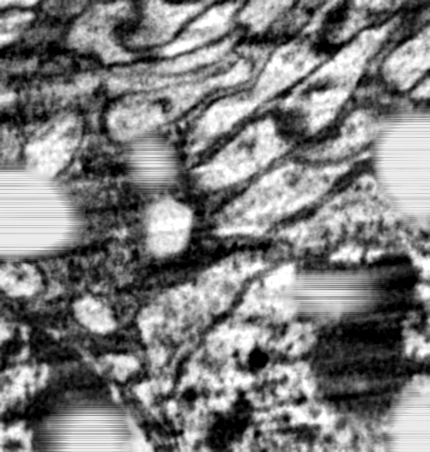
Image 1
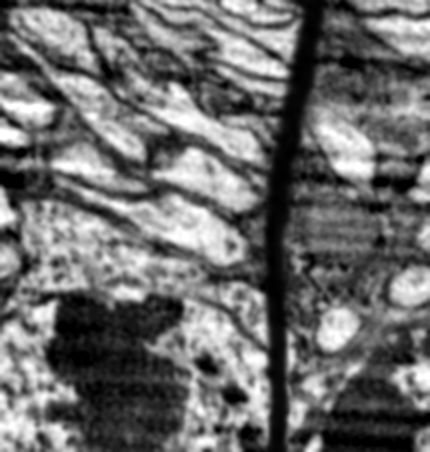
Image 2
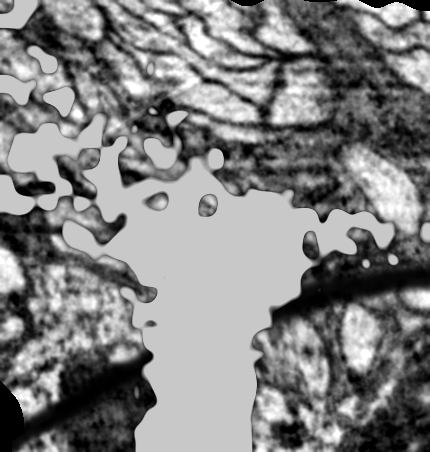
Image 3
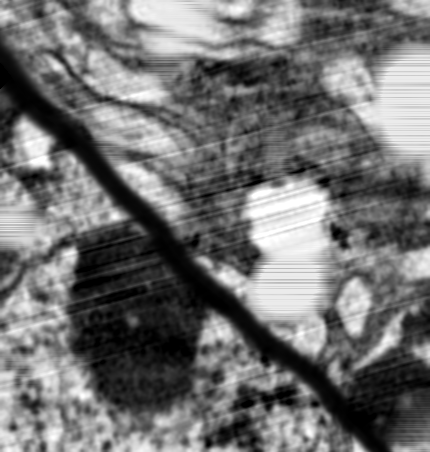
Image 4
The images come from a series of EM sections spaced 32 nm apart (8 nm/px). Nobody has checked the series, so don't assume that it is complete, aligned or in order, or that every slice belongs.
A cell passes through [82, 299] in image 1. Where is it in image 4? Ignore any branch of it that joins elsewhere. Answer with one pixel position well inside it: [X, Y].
[355, 302]

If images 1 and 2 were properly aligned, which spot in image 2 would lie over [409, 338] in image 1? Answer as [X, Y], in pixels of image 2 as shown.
[72, 385]

